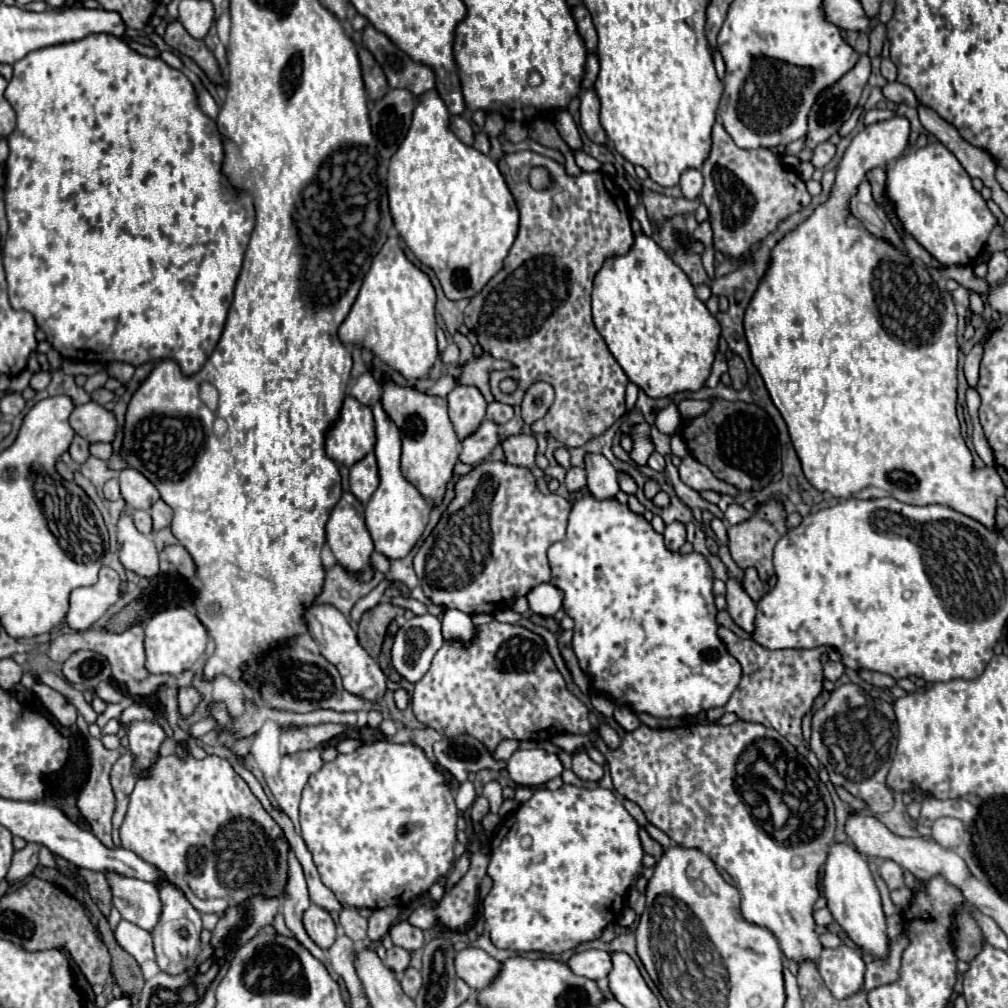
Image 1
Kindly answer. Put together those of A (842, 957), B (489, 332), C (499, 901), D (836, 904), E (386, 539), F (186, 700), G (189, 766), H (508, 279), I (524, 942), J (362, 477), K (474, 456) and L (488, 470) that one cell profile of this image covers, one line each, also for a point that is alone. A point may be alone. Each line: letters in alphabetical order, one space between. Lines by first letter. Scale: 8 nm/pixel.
A
B H
C I
D
E
F
G
J
K
L

